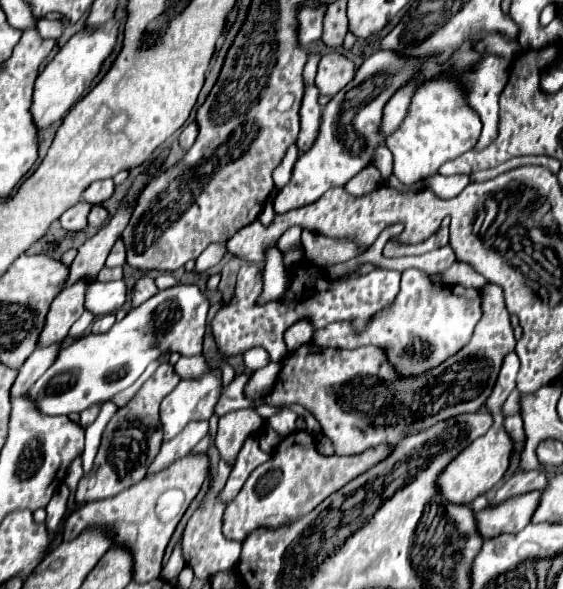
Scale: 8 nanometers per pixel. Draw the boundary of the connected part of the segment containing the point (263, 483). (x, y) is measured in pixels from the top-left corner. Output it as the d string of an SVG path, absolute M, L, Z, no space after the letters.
M294 431L282 439L272 459L260 465L244 483L236 499L230 501L224 513L222 533L226 539L240 541L258 527L284 527L302 515L308 515L312 507L318 507L322 499L352 481L352 457L332 455L322 457L316 451L316 443L310 433Z

